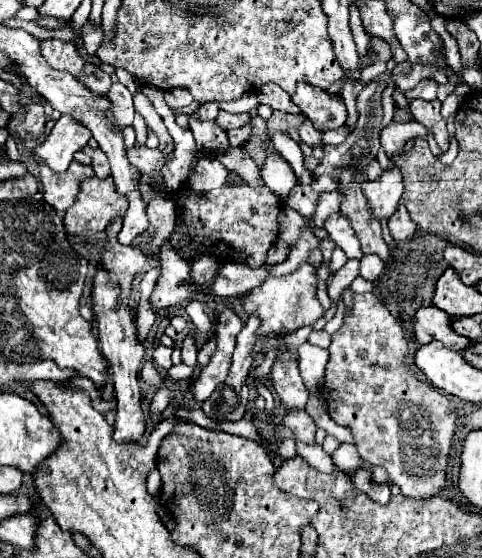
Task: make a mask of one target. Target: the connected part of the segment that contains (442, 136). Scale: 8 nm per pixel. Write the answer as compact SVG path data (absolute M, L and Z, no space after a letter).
M436 99L433 101L412 100L410 102L410 112L414 120L424 124L432 134L442 152L448 150L448 132L446 132L446 122L440 113L442 103Z

